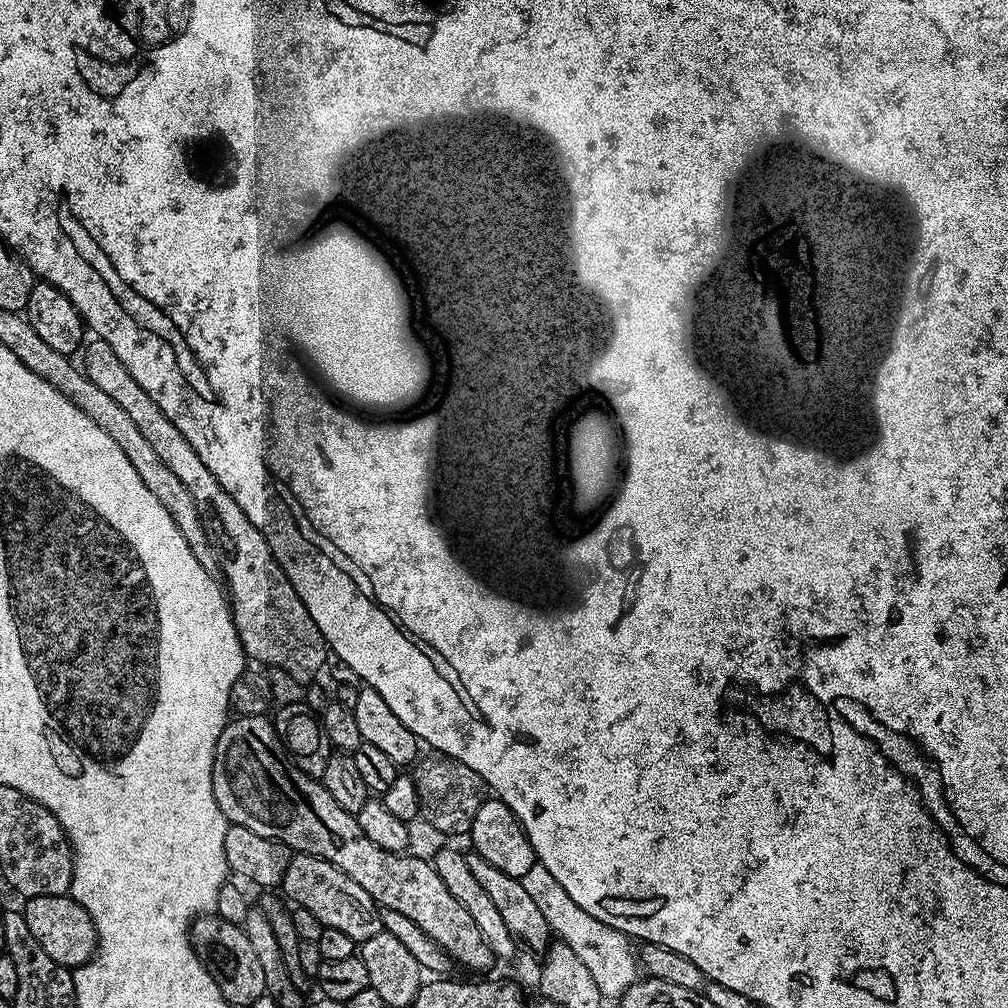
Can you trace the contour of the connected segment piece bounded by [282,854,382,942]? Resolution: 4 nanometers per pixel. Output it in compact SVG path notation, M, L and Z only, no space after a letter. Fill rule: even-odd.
M293 855L290 866L286 866L282 892L289 901L293 900L291 903L295 907L310 910L310 914L314 914L314 918L318 918L324 927L342 930L342 934L350 934L350 938L357 942L374 938L374 934L382 931L381 909L374 898L370 898L370 894L366 894L366 890L362 890L354 878L342 874L338 866L317 856Z

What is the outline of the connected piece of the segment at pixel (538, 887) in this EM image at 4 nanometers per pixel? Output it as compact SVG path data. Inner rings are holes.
M540 863L530 866L520 882L546 918L551 935L559 943L570 946L574 954L578 954L578 959L585 964L586 970L590 970L590 978L594 978L602 995L619 998L630 985L636 983L642 969L637 949L629 936L614 930L614 926L606 926L606 922L594 918L594 914L586 914L586 910L582 910L582 906L578 906L578 902L574 902L566 890L562 890L558 878L554 878L554 874L550 874L550 870L546 870L546 866Z

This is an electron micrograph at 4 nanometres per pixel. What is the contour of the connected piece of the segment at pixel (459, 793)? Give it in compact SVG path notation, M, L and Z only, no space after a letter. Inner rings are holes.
M432 750L427 754L429 756L421 755L415 761L410 772L418 790L422 820L434 831L445 832L448 836L471 833L474 814L478 814L478 806L482 806L486 798L486 785L482 774L478 774L478 770L470 770L466 762L458 762L458 758L448 756L445 752Z

